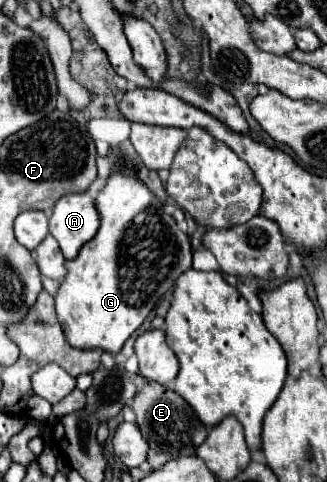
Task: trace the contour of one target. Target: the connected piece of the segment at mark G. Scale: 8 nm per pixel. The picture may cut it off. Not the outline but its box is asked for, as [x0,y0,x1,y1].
[56,174,192,354]

